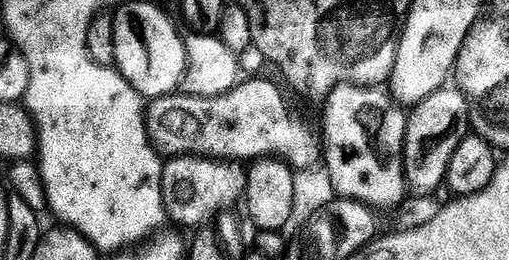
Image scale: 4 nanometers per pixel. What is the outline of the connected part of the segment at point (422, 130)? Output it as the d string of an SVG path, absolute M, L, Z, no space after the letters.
M447 85L424 97L424 101L417 103L409 112L402 161L406 168L406 182L413 194L415 191L418 195L430 195L446 183L452 157L471 130L468 104L467 97L456 86Z

